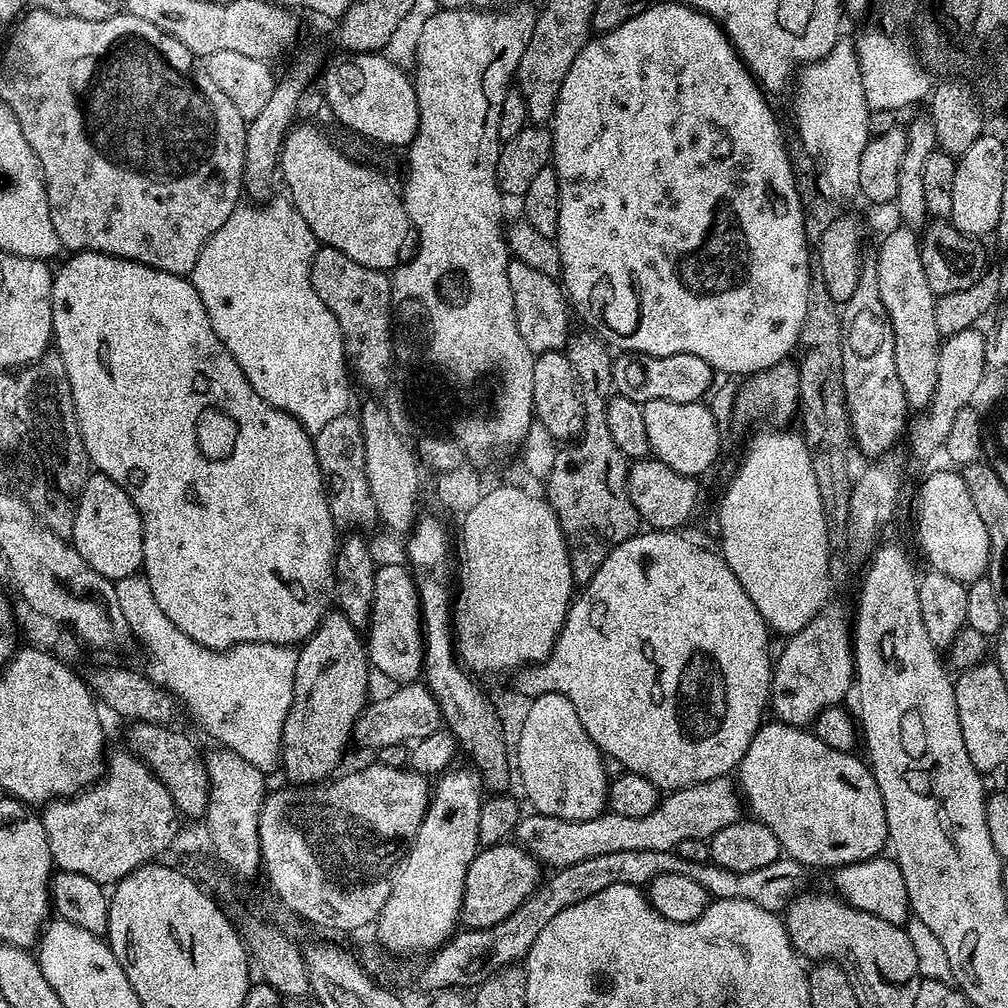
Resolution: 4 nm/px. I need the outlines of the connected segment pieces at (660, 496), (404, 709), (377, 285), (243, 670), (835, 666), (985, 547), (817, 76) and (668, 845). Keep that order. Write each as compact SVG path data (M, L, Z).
M655 458L635 461L628 470L628 497L641 521L652 530L680 530L700 508L700 483L695 476L678 474Z
M422 682L401 684L389 696L381 700L365 703L364 709L352 727L352 740L362 747L375 750L382 746L394 746L405 742L415 742L426 738L442 724L442 713L438 702Z
M317 247L311 264L310 282L314 286L314 294L326 302L328 309L338 318L338 326L344 335L344 355L350 361L351 371L369 388L369 393L379 393L385 383L388 371L388 301L391 300L391 279L387 271L379 268L367 268L333 248Z
M143 574L137 575L136 584L136 616L134 612L134 632L140 635L140 640L152 651L160 672L164 675L163 683L169 692L192 711L197 722L217 740L217 745L227 751L238 754L250 762L260 772L271 774L281 767L280 739L288 711L294 698L294 670L298 670L299 651L286 644L271 644L270 642L252 641L251 644L234 644L231 648L208 648L204 644L194 642L190 634L182 634L162 609L154 602L154 594L150 594L150 582Z
M826 606L802 630L793 636L787 637L783 642L784 649L774 660L772 670L772 690L770 696L771 711L776 711L779 723L808 726L815 721L816 716L826 708L835 708L847 692L854 688L854 636L850 631L850 620L844 617L840 608Z
M959 471L932 472L921 482L916 492L916 540L928 559L927 567L931 571L950 574L950 578L966 586L985 579L990 558L990 534L986 534L986 525L970 499L970 490L966 490L966 482Z
M842 38L835 44L830 54L814 63L803 65L796 74L794 89L796 94L792 104L794 112L794 127L799 132L808 152L818 155L819 174L818 186L825 198L840 202L859 193L859 159L866 148L866 142L871 140L869 130L869 114L871 108L866 102L862 87L861 68L858 66L855 41Z
M719 776L718 778L714 778L710 782L702 782L701 784L695 784L694 786L690 786L689 788L678 788L672 791L669 791L667 795L661 799L660 803L656 805L654 810L650 810L650 814L642 814L638 818L626 818L622 814L618 814L617 812L611 810L605 810L600 813L599 816L595 816L594 818L590 818L589 820L563 820L562 818L554 818L553 816L547 816L546 814L542 814L541 812L533 811L531 813L532 816L525 815L523 819L521 819L520 825L516 827L516 831L514 833L515 843L519 844L520 847L526 849L528 853L532 855L537 862L541 865L549 866L552 870L557 870L559 868L564 868L568 866L572 866L576 862L585 861L586 858L597 857L598 854L609 854L609 853L617 853L618 850L658 850L658 851L673 851L679 844L684 840L702 840L707 841L715 832L718 830L722 830L722 826L730 826L736 820L741 819L742 812L740 812L740 804L742 808L742 796L738 791L737 785L735 783L731 784L731 779L728 776Z

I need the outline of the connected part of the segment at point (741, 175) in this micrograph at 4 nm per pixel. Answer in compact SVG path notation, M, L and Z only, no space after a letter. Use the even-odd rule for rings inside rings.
M687 2L649 3L648 8L630 18L630 22L593 35L578 58L570 62L550 121L550 167L558 174L560 195L554 241L561 255L559 279L571 311L575 315L577 312L588 327L585 329L599 336L605 344L620 352L640 352L643 356L698 354L698 358L705 360L717 373L739 378L764 372L793 355L792 347L795 349L799 345L806 315L810 245L804 233L803 206L795 189L795 176L784 149L782 124L776 121L767 99L769 97L748 71L723 28Z

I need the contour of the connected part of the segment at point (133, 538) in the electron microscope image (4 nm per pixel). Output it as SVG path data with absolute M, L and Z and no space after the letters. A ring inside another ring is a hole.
M99 474L89 475L77 499L70 543L98 574L113 582L131 581L144 567L142 518L126 490Z

